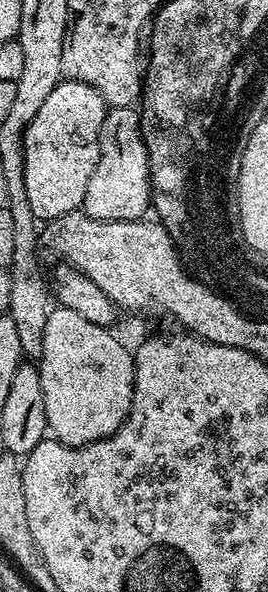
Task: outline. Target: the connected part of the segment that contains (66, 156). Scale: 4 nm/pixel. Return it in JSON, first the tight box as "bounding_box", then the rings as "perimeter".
{"bounding_box":[24,81,107,221],"perimeter":[[[63,81],[48,93],[48,101],[40,105],[40,113],[32,117],[25,138],[24,189],[35,220],[58,221],[81,208],[84,193],[88,193],[88,181],[92,181],[100,157],[100,133],[107,110],[96,89]]]}

